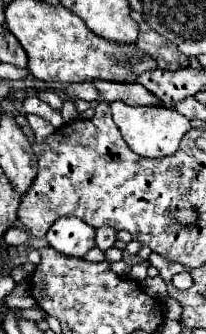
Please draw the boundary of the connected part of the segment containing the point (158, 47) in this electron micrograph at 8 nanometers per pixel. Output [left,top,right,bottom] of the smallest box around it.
[137,22,189,72]

